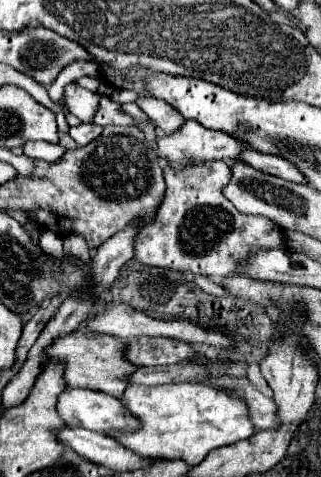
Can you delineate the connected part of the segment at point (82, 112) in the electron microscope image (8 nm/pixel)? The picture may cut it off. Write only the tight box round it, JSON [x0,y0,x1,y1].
[65,83,101,123]

